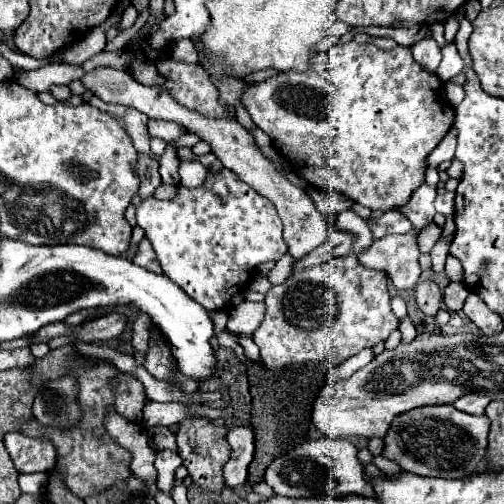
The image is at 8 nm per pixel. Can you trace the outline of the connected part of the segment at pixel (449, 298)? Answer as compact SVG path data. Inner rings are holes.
M449 283L443 291L443 303L445 303L445 309L451 311L451 313L459 313L465 299L467 299L469 291L465 289L465 285L461 283Z

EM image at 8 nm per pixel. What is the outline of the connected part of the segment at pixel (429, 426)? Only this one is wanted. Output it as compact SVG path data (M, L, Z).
M425 405L393 419L381 455L415 475L461 479L479 469L487 449L487 433L489 419L485 415L469 415L453 405Z

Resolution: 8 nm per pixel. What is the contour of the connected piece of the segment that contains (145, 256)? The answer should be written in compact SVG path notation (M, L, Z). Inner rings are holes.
M145 237L145 239L141 241L141 243L139 243L139 247L137 247L137 253L135 253L133 261L135 261L137 265L141 265L141 267L149 269L149 271L155 271L155 273L161 273L161 267L159 267L159 261L157 261L157 257L155 257L155 253L153 253L153 247L149 245L147 237Z

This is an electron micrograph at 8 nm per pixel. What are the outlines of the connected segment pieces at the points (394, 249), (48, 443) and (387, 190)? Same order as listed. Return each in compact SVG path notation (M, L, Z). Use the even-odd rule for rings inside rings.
M415 231L405 235L389 235L375 239L371 247L367 247L357 255L363 267L383 269L399 291L413 289L417 285L421 275L417 257L419 257L419 247Z
M7 435L5 447L19 473L49 473L55 467L55 447L49 437Z
M349 41L349 43L337 43L333 45L329 51L325 53L319 53L313 57L309 69L305 71L285 71L285 73L279 73L277 77L269 77L261 83L251 83L245 87L243 95L241 95L241 105L247 109L247 113L251 115L253 123L263 129L275 149L287 157L287 161L291 163L291 169L303 177L305 181L309 181L311 187L317 187L317 189L329 189L331 193L341 193L341 195L347 195L351 197L355 203L359 205L365 205L369 209L381 209L381 211L389 211L397 205L405 205L411 197L411 193L425 183L425 159L427 155L439 145L439 141L447 135L447 131L451 129L453 125L453 117L455 117L455 109L453 105L447 101L445 97L445 85L443 81L435 75L435 73L429 73L425 71L411 55L411 51L407 47L401 47L397 45L395 49L391 51L385 51L385 49L379 49L375 47L373 43L355 43L355 41Z

